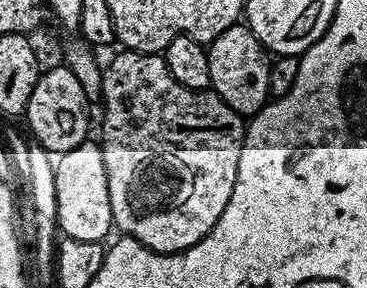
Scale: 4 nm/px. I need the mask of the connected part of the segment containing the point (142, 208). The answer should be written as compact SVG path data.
M120 50L120 53L108 64L108 69L102 72L102 90L104 86L104 165L106 166L106 178L110 190L110 210L112 222L117 229L121 228L125 237L137 240L146 245L152 252L171 254L184 252L187 248L194 247L208 231L216 225L222 210L226 210L226 202L230 202L230 194L234 190L234 182L238 174L238 158L242 154L244 145L245 121L224 100L211 91L195 92L186 86L182 86L170 74L163 55L150 52L134 52Z

